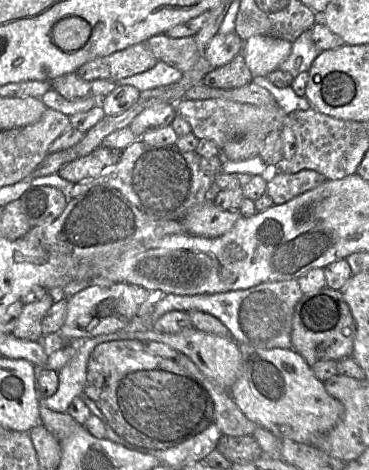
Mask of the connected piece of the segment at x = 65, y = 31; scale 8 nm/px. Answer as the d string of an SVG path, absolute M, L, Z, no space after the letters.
M76 16L61 19L52 29L55 46L67 53L81 49L88 41L90 34L91 28L88 22Z

